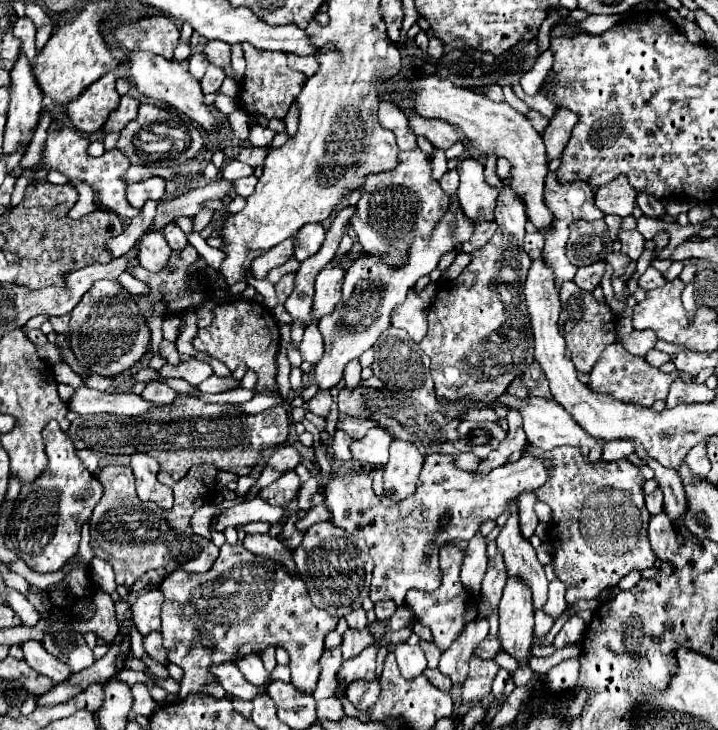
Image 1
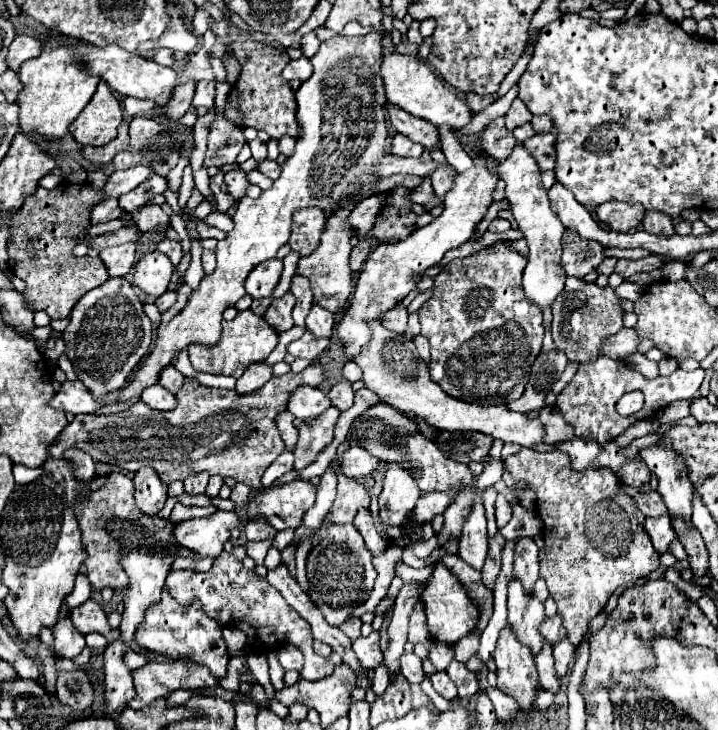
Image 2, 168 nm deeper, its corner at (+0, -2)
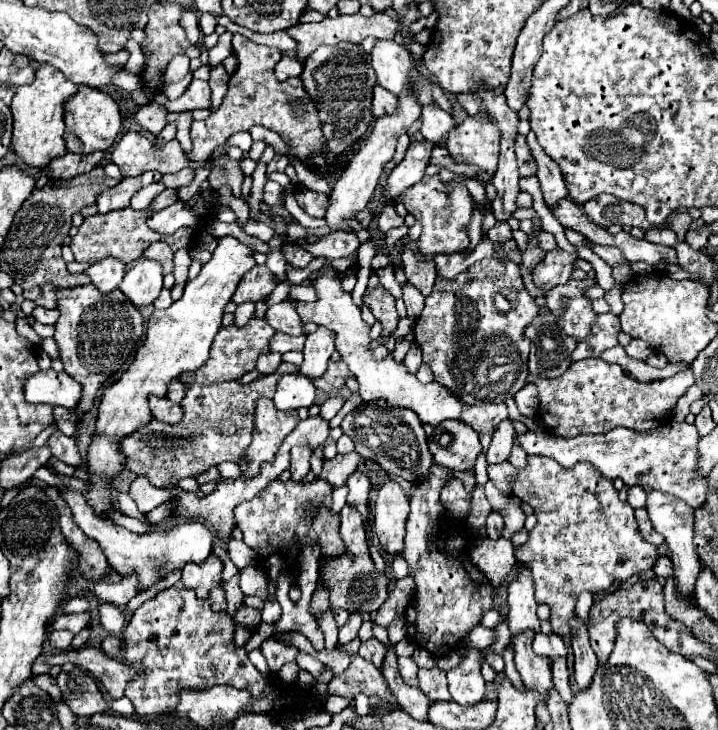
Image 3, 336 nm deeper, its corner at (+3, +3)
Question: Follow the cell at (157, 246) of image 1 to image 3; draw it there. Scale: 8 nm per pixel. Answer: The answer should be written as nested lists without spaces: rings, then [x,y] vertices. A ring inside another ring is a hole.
[[[134,260],[132,266],[126,270],[124,280],[120,282],[120,290],[124,292],[124,296],[136,306],[148,306],[152,304],[162,290],[162,268],[160,264],[156,264],[154,260]]]

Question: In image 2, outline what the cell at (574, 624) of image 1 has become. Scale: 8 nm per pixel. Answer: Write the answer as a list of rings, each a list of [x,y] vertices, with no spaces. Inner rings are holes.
[[[565,637],[561,639],[559,643],[555,643],[553,647],[553,657],[555,657],[555,671],[557,671],[557,677],[565,677],[567,671],[569,671],[569,665],[573,661],[573,655],[575,655],[575,645]]]

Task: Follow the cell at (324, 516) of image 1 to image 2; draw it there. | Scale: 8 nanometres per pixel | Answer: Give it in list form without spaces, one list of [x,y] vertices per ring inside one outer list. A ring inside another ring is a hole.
[[[333,463],[333,469],[337,473],[339,485],[337,485],[337,497],[333,501],[331,511],[325,515],[325,521],[327,523],[351,523],[357,509],[369,507],[369,493],[365,491],[361,483],[345,477],[337,463]]]

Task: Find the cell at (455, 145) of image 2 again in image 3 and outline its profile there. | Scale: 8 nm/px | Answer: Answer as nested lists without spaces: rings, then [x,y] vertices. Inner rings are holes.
[[[428,104],[422,108],[422,136],[440,146],[442,138],[452,130],[454,120],[448,112],[440,110],[436,104]]]

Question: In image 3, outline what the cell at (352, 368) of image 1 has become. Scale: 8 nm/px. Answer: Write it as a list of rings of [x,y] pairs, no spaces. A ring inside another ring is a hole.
[[[328,398],[322,406],[320,406],[320,416],[324,418],[324,420],[332,420],[336,414],[338,414],[338,410],[342,408],[342,404],[344,404],[344,398]]]

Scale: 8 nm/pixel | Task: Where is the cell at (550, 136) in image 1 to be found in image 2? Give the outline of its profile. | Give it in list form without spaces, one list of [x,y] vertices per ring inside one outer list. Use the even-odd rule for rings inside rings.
[[[551,127],[551,131],[537,133],[525,141],[527,149],[531,149],[531,153],[535,153],[535,159],[539,161],[539,167],[543,171],[555,167],[555,139],[557,139],[557,131],[555,131],[555,127]]]

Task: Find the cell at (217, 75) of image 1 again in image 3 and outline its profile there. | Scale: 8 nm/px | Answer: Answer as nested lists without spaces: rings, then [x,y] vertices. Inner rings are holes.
[[[192,80],[188,90],[174,102],[166,100],[164,94],[156,94],[152,100],[156,104],[162,104],[168,112],[182,112],[182,110],[196,110],[196,108],[210,108],[210,86],[204,80]]]

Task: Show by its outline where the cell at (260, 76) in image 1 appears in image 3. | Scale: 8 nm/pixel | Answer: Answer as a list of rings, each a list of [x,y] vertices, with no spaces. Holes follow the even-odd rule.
[[[234,34],[232,48],[238,58],[238,68],[230,76],[228,92],[222,98],[222,104],[204,120],[194,122],[190,128],[192,136],[192,152],[186,154],[192,162],[204,162],[212,156],[212,152],[222,146],[232,134],[240,130],[250,130],[252,126],[264,126],[268,130],[274,130],[282,136],[284,142],[288,142],[288,156],[298,158],[306,166],[314,166],[324,174],[336,174],[342,166],[340,158],[334,158],[332,162],[326,160],[326,138],[322,134],[322,122],[316,112],[316,104],[312,102],[310,94],[306,92],[300,78],[292,78],[286,82],[278,82],[274,76],[274,66],[280,60],[280,52],[276,48],[260,46],[252,40],[248,40],[242,34]]]

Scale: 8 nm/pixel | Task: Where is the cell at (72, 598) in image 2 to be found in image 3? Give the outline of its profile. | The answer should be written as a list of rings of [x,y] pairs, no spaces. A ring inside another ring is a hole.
[[[58,630],[58,632],[50,632],[50,634],[48,634],[50,646],[52,646],[52,648],[58,648],[58,650],[70,648],[72,638],[74,638],[74,634],[68,632],[68,630]]]

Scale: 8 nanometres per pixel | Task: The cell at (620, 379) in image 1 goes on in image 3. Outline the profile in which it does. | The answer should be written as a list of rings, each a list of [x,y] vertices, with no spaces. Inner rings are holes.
[[[588,358],[588,360],[572,362],[570,368],[558,378],[542,378],[542,376],[528,374],[526,384],[534,384],[538,390],[538,400],[540,400],[538,418],[544,422],[544,426],[550,432],[554,432],[556,436],[574,438],[578,434],[606,434],[616,426],[630,428],[634,432],[646,432],[646,430],[660,428],[670,418],[678,398],[694,384],[694,374],[688,368],[670,378],[664,378],[664,380],[638,382],[638,380],[626,376],[618,364],[606,364],[600,358]]]

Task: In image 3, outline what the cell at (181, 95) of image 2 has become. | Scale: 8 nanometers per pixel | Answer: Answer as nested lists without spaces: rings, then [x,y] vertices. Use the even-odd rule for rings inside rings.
[[[152,102],[134,112],[134,122],[140,124],[142,130],[146,130],[148,134],[158,136],[162,132],[162,128],[166,126],[166,112],[158,104]]]

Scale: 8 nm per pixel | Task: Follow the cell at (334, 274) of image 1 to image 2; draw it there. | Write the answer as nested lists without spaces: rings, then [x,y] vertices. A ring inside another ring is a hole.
[[[313,303],[309,315],[307,315],[307,329],[315,337],[331,337],[335,325],[335,315],[329,309],[323,309],[321,305]]]

